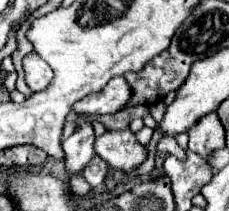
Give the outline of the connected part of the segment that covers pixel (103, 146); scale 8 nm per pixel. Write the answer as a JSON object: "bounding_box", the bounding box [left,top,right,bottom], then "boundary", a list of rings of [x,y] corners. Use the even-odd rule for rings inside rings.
{"bounding_box":[96,130,148,172],"boundary":[[[114,130],[96,138],[96,152],[110,168],[120,172],[132,172],[140,168],[148,158],[148,148],[142,146],[130,130]]]}

